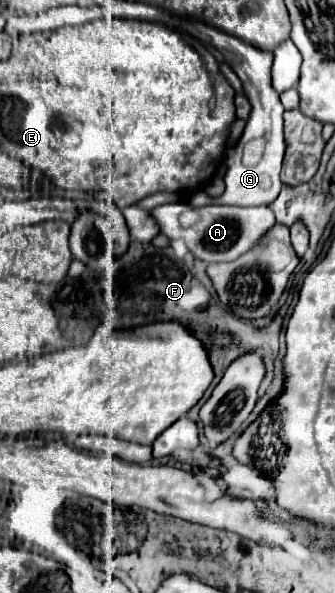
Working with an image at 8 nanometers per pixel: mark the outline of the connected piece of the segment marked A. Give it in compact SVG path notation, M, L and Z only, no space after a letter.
M187 202L165 204L151 212L165 236L169 240L183 240L195 258L205 262L231 262L243 252L249 252L259 244L259 240L275 226L275 216L267 206L255 208L235 208L235 206L203 206L193 208Z

